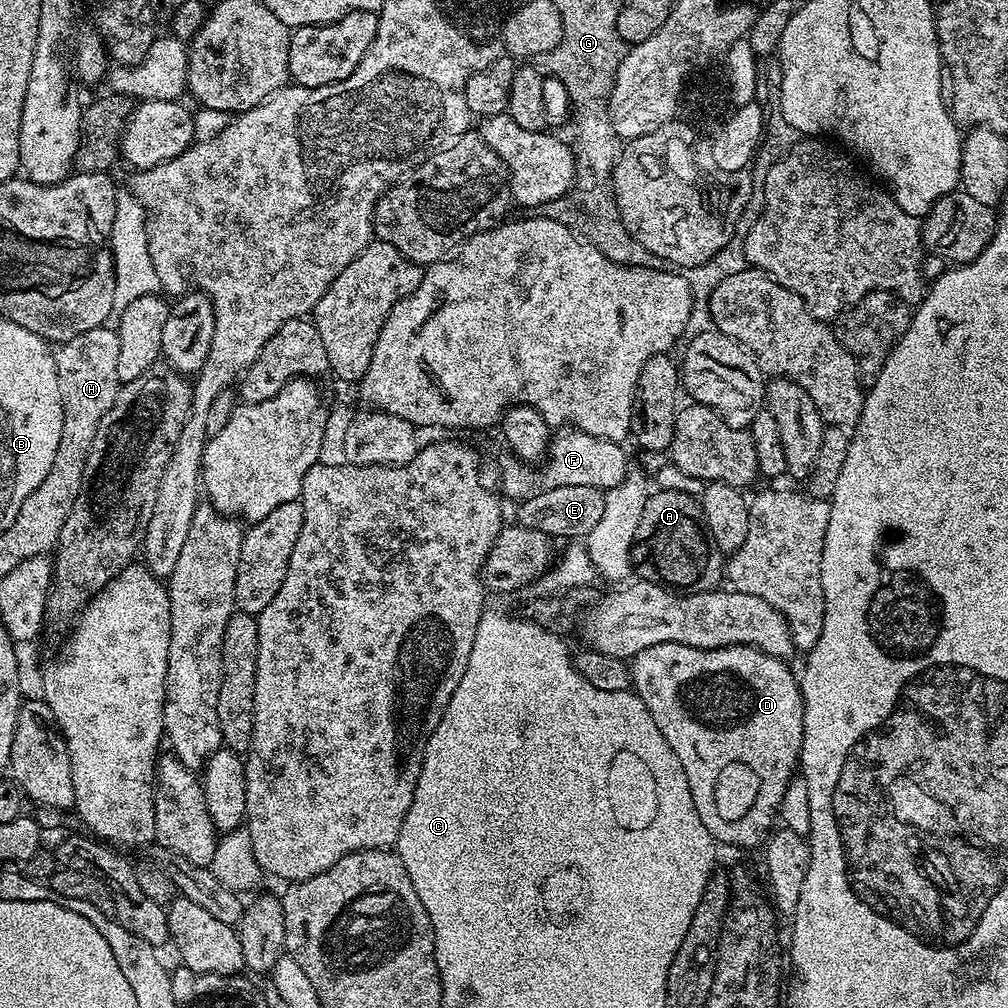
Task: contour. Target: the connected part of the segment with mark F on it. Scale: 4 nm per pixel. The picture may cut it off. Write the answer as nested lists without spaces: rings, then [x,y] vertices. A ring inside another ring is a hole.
[[[575,430],[557,431],[551,437],[546,459],[539,466],[526,464],[515,458],[501,462],[499,491],[505,497],[508,495],[513,502],[519,502],[534,498],[546,490],[554,490],[554,486],[594,486],[603,489],[616,487],[623,482],[630,467],[628,456],[622,449],[620,444],[598,438],[594,434]]]

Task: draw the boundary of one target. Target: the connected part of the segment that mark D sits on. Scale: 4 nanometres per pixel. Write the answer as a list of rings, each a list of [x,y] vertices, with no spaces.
[[[659,644],[642,650],[631,657],[630,671],[632,688],[643,702],[644,708],[650,710],[652,724],[658,726],[660,739],[670,742],[670,750],[682,762],[682,770],[686,774],[686,782],[690,786],[690,798],[694,798],[694,810],[698,810],[698,818],[702,818],[702,826],[710,830],[713,841],[733,844],[736,848],[752,848],[755,844],[765,843],[766,837],[773,831],[778,820],[780,803],[786,794],[794,773],[800,763],[800,747],[804,737],[804,699],[800,693],[800,681],[797,673],[788,669],[785,661],[774,658],[770,654],[762,654],[756,648],[746,646],[730,646],[729,648],[695,648],[681,644]]]

